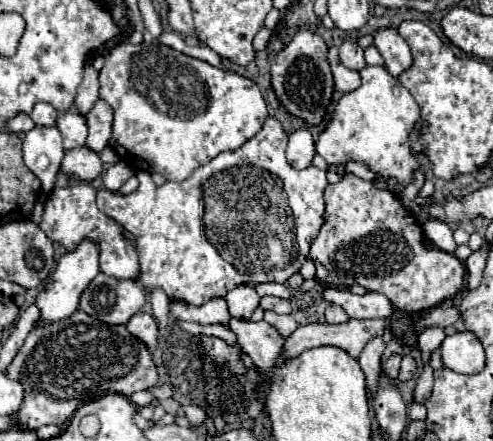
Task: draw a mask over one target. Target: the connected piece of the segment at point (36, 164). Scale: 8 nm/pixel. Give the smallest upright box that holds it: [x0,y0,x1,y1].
[24,127,64,191]

